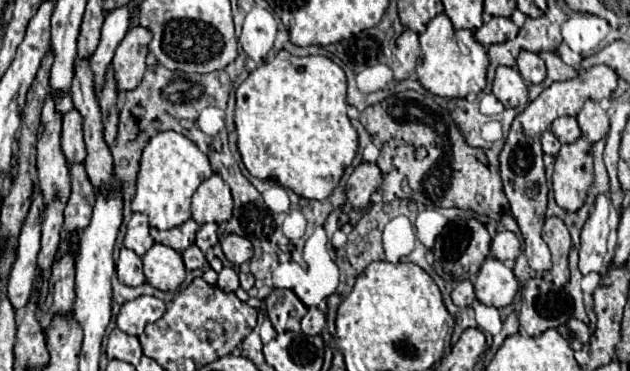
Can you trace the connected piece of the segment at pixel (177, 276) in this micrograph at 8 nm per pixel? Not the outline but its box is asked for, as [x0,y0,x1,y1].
[144,243,186,291]

